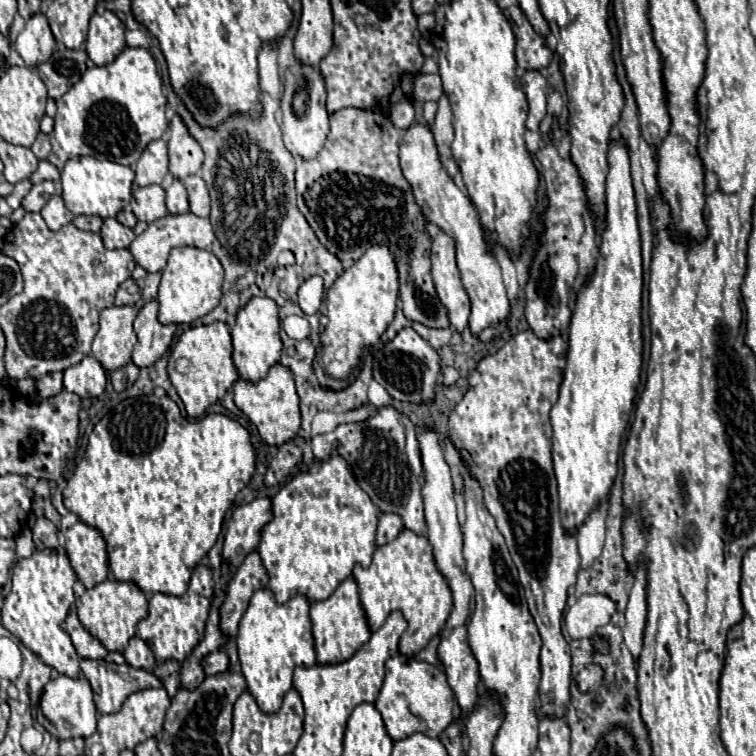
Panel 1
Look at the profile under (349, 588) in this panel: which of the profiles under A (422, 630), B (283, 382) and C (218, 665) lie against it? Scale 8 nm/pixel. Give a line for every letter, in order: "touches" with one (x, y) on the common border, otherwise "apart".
A: touches (361, 604)
B: apart
C: apart

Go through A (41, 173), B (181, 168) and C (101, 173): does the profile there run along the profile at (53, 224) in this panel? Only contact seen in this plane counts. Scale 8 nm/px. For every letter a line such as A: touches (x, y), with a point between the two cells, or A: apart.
A: apart
B: apart
C: touches (65, 204)

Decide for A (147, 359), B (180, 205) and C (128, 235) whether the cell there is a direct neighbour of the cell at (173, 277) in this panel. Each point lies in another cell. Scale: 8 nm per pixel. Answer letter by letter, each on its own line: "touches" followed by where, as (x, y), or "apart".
A: touches (158, 317)
B: apart
C: apart

